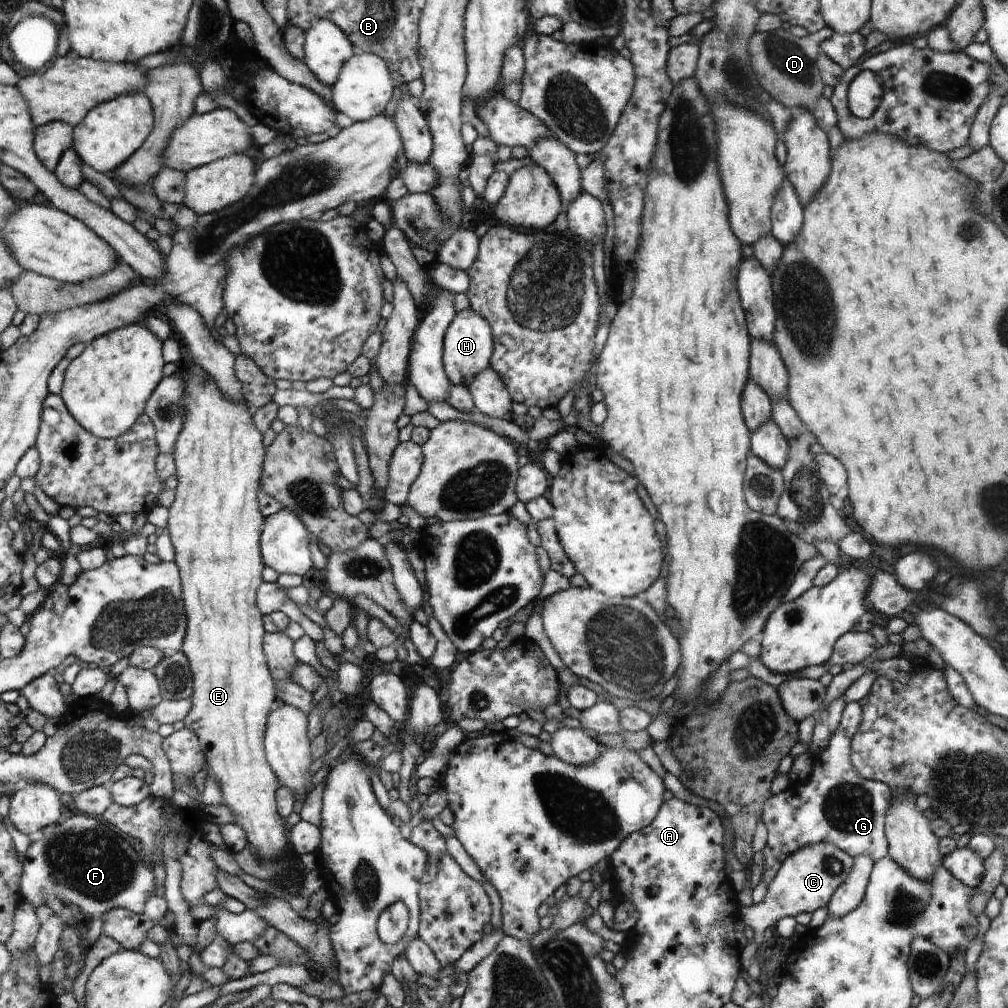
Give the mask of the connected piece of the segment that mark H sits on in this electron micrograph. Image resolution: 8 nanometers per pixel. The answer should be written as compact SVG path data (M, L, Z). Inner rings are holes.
M472 309L457 312L450 326L446 329L443 346L444 370L452 384L466 387L478 373L490 368L493 350L496 347L492 327L485 318L482 318L482 315Z

